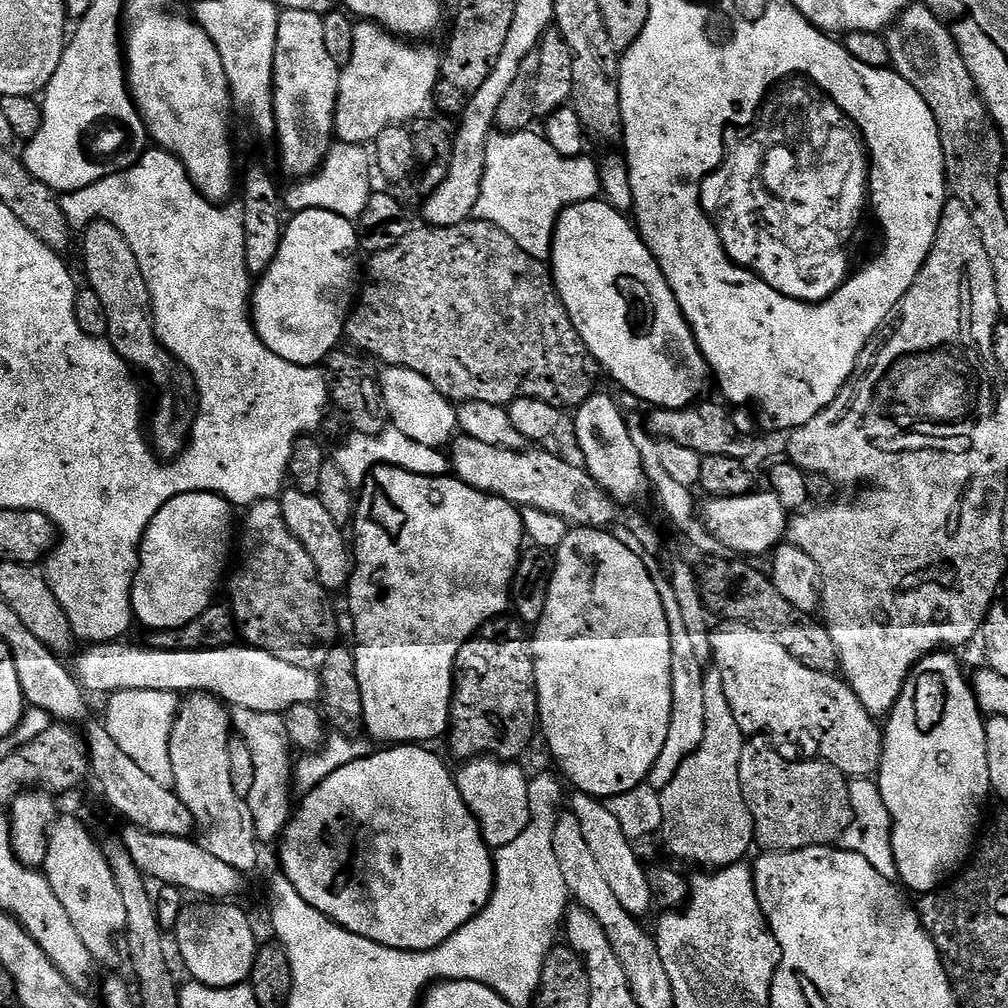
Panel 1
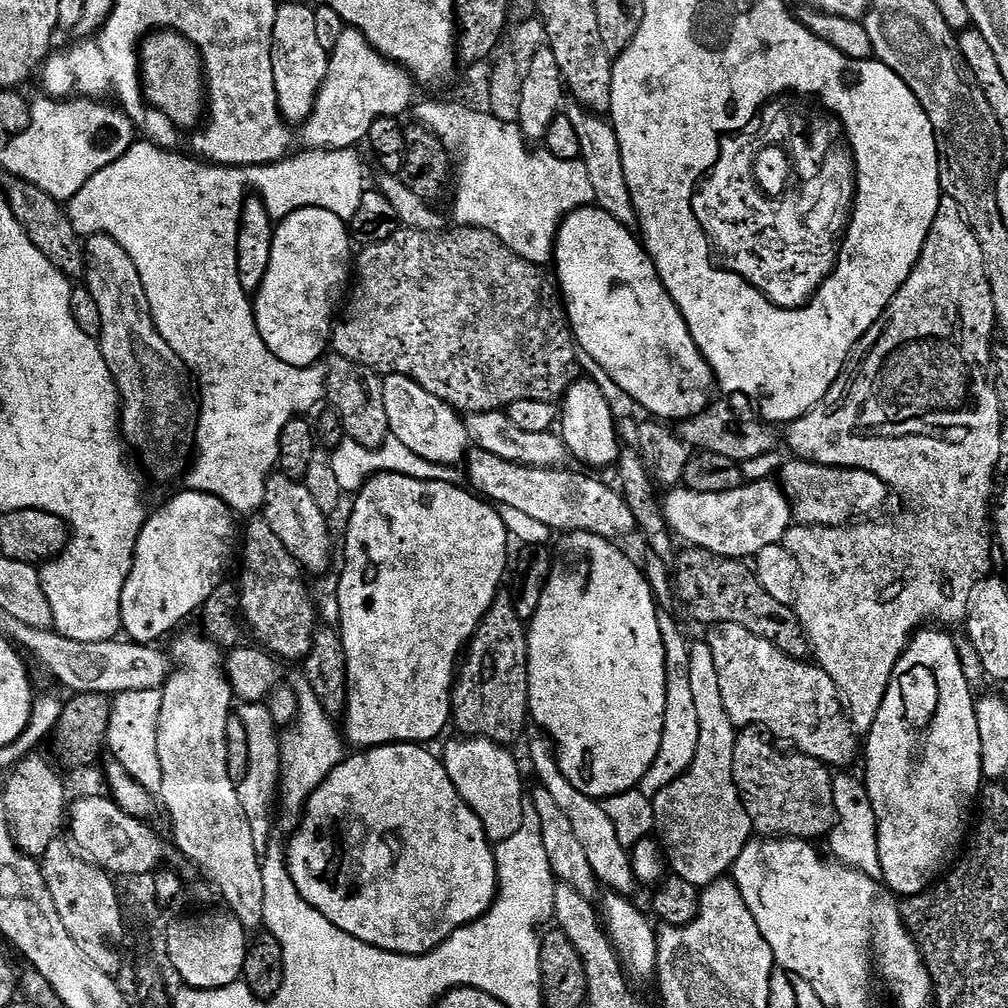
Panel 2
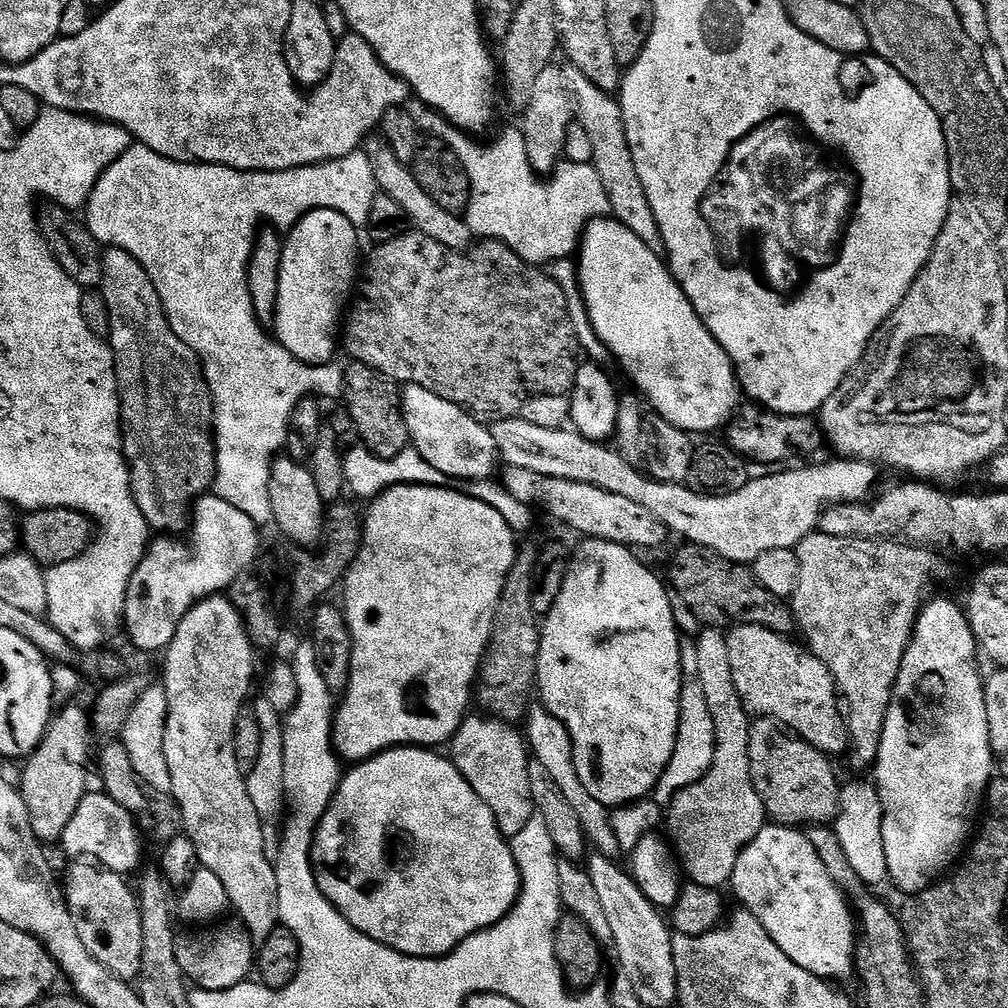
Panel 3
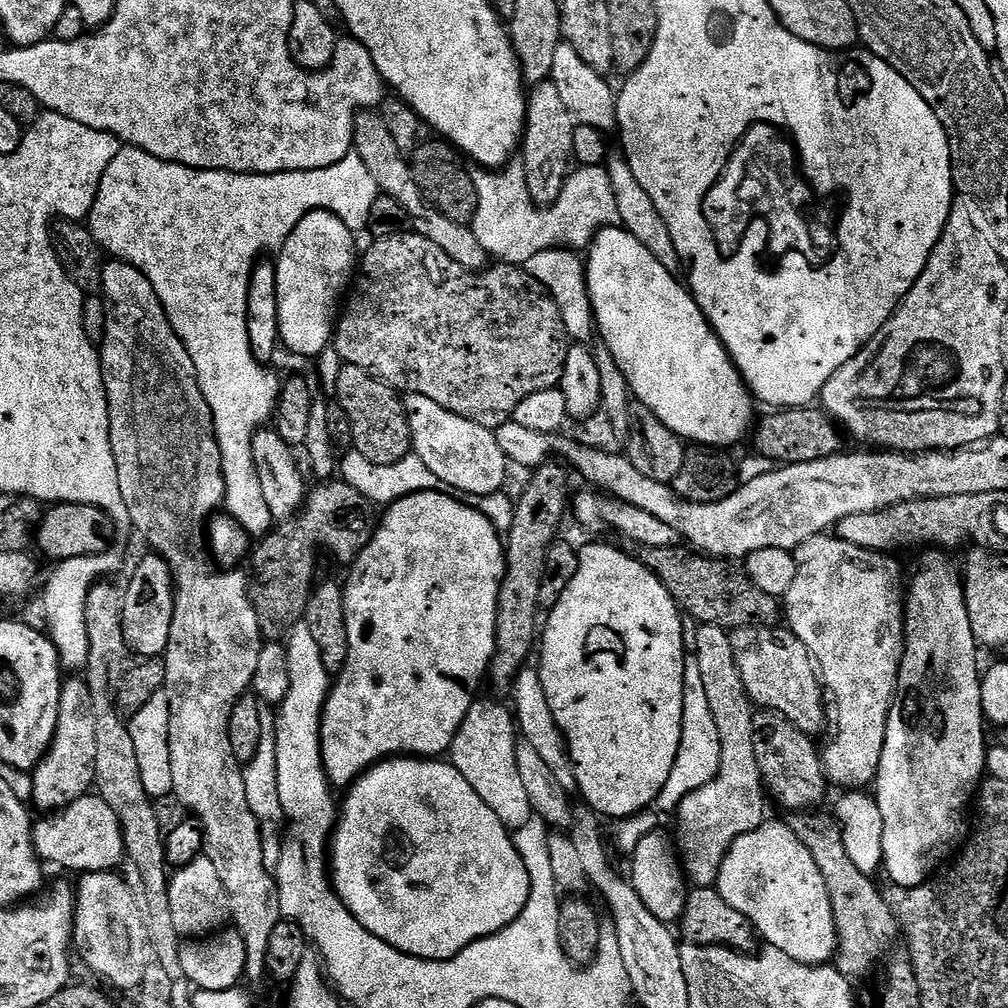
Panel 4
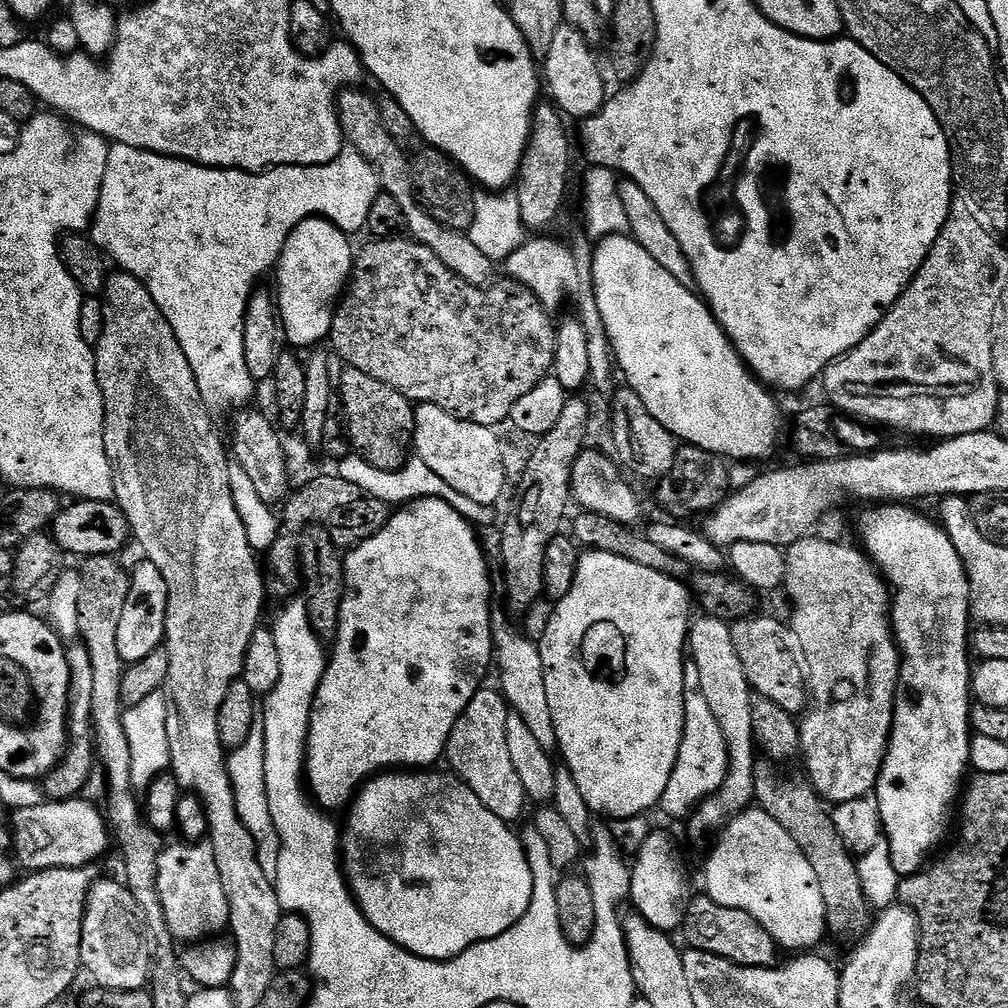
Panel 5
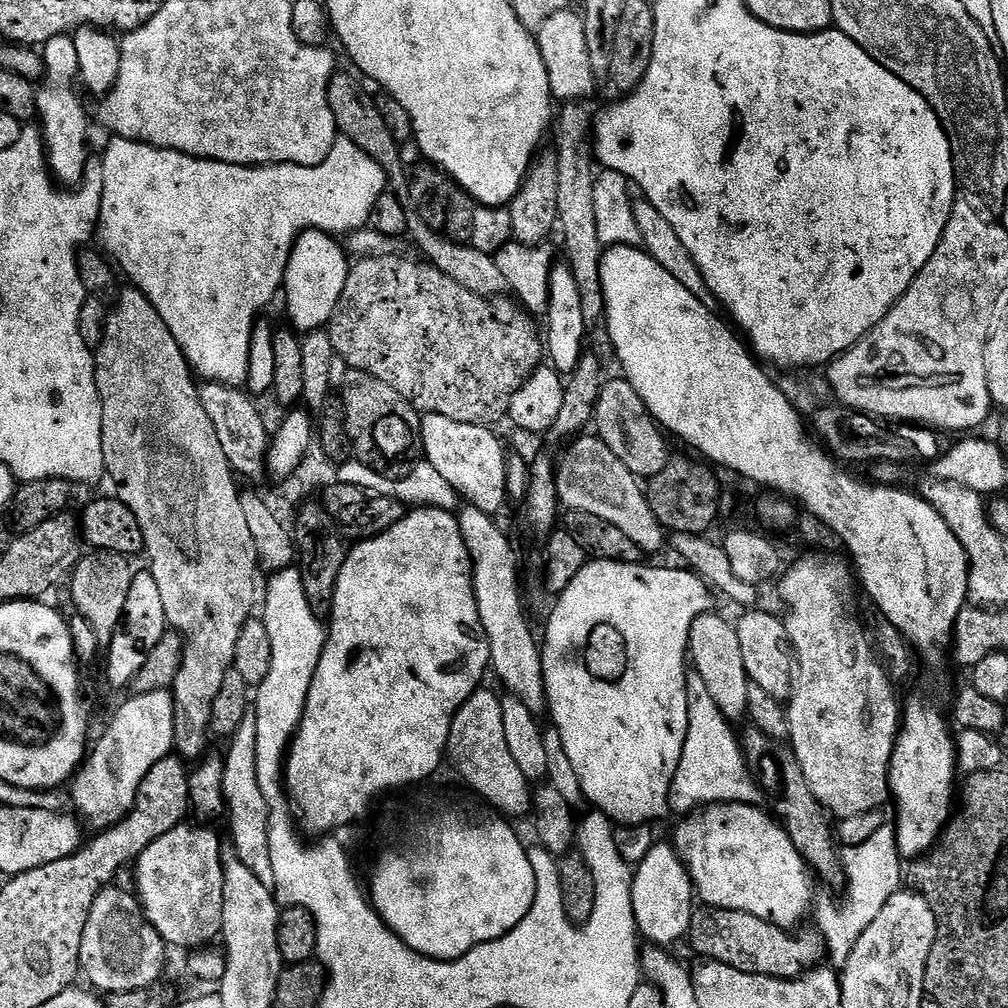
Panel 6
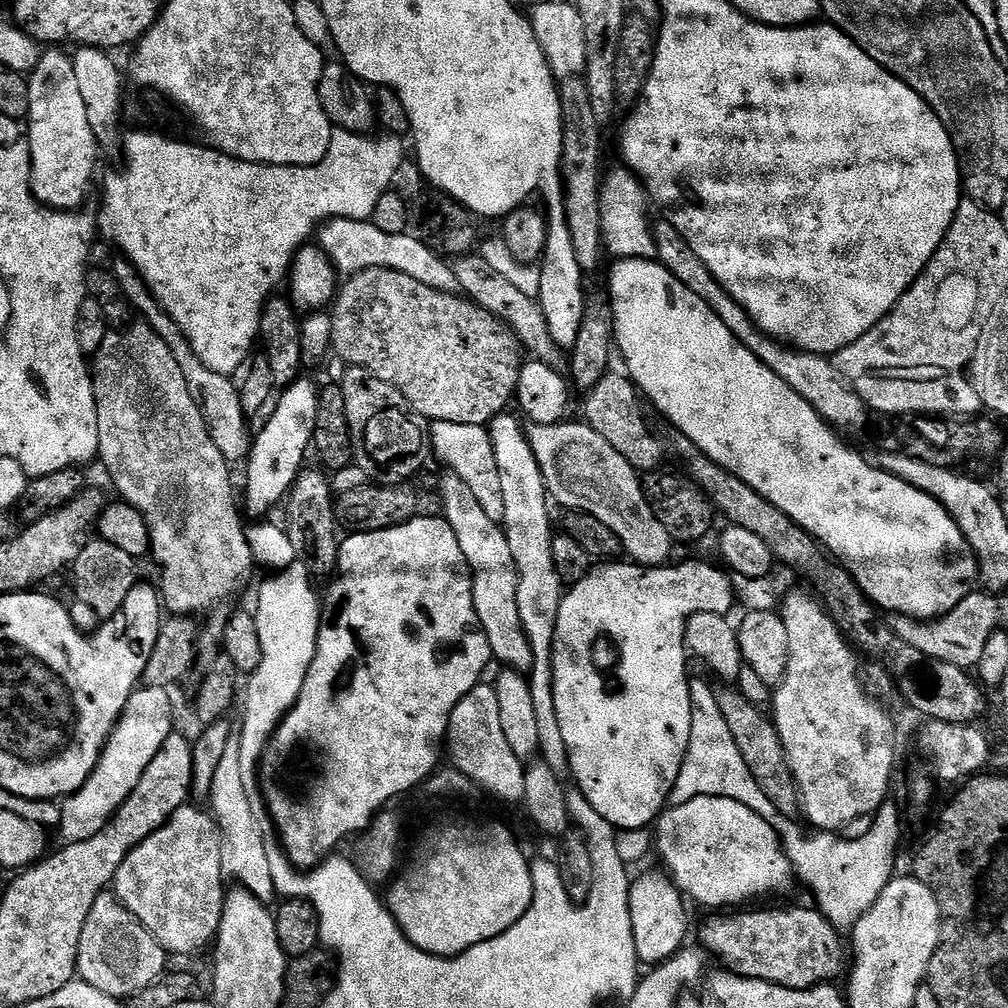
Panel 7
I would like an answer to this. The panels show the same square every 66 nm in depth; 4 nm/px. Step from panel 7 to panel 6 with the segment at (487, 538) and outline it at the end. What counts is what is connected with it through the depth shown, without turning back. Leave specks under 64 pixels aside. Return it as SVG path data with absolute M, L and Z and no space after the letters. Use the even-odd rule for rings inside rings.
M464 506L459 509L458 519L468 557L472 559L472 585L478 602L478 614L482 618L482 630L486 630L490 646L491 671L496 671L497 678L508 687L507 695L517 696L530 711L543 713L546 701L541 645L537 633L536 636L532 633L528 616L524 613L520 576L516 573L516 552L507 534L492 521L495 519L489 513Z

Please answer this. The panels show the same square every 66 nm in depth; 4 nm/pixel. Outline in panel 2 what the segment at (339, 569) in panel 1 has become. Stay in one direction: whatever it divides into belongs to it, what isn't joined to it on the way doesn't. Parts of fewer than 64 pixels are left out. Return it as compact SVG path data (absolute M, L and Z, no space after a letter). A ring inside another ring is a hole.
M274 474L268 480L268 499L262 509L263 519L271 529L282 538L282 544L299 561L305 573L324 572L332 564L332 532L328 529L330 517L322 514L314 494L304 480L295 480L292 476Z

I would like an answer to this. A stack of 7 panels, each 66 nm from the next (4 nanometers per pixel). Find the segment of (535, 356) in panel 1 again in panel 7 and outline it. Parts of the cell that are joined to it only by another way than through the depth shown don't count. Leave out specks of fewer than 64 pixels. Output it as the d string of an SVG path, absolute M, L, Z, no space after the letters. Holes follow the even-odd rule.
M371 268L370 270L355 272L339 285L335 301L330 308L330 315L334 322L332 352L335 355L340 355L345 360L343 362L345 365L354 368L365 368L370 370L370 374L374 374L374 378L382 378L382 382L393 384L406 398L408 405L416 411L417 416L425 421L462 422L463 424L482 424L487 426L492 423L494 417L501 415L507 409L504 407L508 403L510 405L513 403L522 367L520 340L514 335L508 325L490 315L486 310L482 310L477 304L472 303L471 300L463 295L439 292L430 286L422 286L422 282L417 282L416 279L410 278L410 274L402 274L398 270Z

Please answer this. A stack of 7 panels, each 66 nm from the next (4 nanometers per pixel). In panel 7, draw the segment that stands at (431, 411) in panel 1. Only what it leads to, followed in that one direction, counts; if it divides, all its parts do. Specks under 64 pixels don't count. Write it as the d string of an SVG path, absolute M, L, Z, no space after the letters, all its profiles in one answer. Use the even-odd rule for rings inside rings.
M435 422L430 428L430 448L445 465L447 471L458 474L474 492L474 498L492 520L503 521L506 502L502 502L502 482L498 478L498 462L494 462L494 446L487 427L462 422ZM436 451L436 452L435 452Z

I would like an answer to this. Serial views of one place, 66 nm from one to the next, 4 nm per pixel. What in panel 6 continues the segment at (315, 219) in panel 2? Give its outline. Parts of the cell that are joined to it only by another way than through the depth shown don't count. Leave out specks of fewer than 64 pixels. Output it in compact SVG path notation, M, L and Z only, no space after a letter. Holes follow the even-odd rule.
M309 228L300 233L292 248L282 296L288 299L288 316L292 319L290 324L297 333L307 334L323 329L332 319L338 298L342 298L342 290L346 290L350 256L345 245L336 240L339 239L331 232Z

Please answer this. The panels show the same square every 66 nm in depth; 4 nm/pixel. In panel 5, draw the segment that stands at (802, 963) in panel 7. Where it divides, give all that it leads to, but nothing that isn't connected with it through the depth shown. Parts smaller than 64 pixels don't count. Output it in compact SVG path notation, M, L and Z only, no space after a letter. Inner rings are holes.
M706 894L693 895L688 905L688 913L684 919L682 935L688 939L688 948L702 950L706 954L718 954L718 958L726 958L738 966L747 968L771 968L777 963L778 945L762 925L746 910L738 910L730 906L722 906L714 902Z

